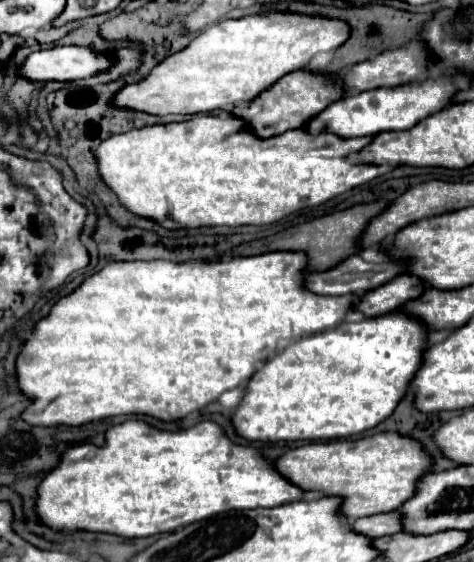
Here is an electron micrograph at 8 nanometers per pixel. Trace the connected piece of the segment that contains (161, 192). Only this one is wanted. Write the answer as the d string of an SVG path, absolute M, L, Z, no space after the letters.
M218 112L218 114L200 114L194 116L190 120L184 122L170 122L170 124L154 124L154 126L144 126L140 130L130 130L124 134L116 134L110 136L108 140L104 140L98 148L96 148L96 156L98 156L98 170L100 176L104 178L104 182L118 194L120 202L134 214L138 216L146 216L152 218L156 222L160 222L162 226L166 226L166 220L170 224L180 224L180 226L166 226L166 228L198 228L198 226L242 226L242 224L272 224L300 208L308 208L308 206L318 206L324 204L330 198L336 198L360 184L366 184L370 180L374 180L376 176L388 174L392 172L396 166L374 166L374 164L354 164L348 160L350 154L354 154L356 150L362 150L364 146L368 146L372 142L372 136L360 136L360 138L342 138L338 134L332 132L320 132L316 136L312 136L306 128L298 128L298 130L288 130L286 134L278 134L278 136L270 136L270 138L258 138L252 134L250 128L246 128L246 120L238 120L234 114L230 112Z

